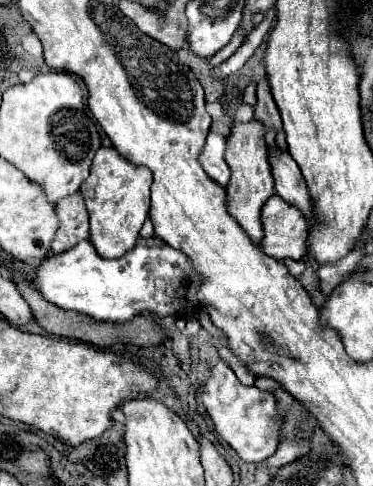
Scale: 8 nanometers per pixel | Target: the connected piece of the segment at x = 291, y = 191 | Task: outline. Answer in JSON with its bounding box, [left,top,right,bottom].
[268,147,312,219]

